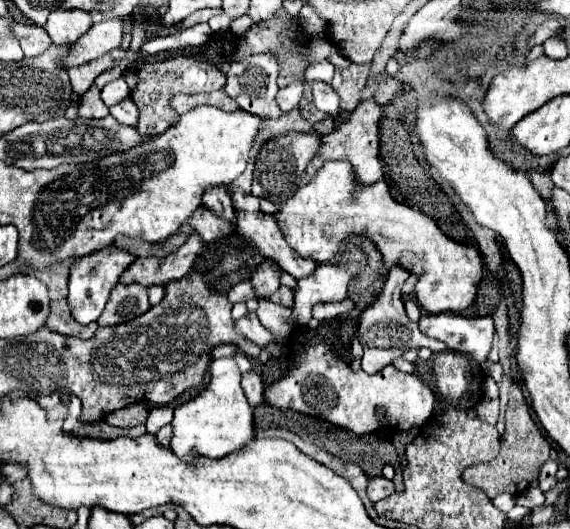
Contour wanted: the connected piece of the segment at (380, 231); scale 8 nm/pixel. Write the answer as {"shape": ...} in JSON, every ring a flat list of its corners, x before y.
{"shape":[[325,161,319,169,317,175,301,187,291,199,287,199,281,207,281,213,275,215,285,241,305,259,313,259,315,263,329,263,335,259,339,245,351,237,351,235,365,235,369,237,379,253,383,255,383,271,387,273,393,265,405,267,411,275,417,275,417,285,415,285,415,295,421,303,421,307,429,313,441,313,441,311,451,311,451,313,461,313,465,311,473,301,477,293,477,285,483,275,483,259,481,253,475,249,474,245,468,246,466,243,459,243,449,239,435,223,433,217,415,211,407,205,397,203,385,179,379,179,379,183,373,185,361,185,357,183,355,171,349,161]]}

